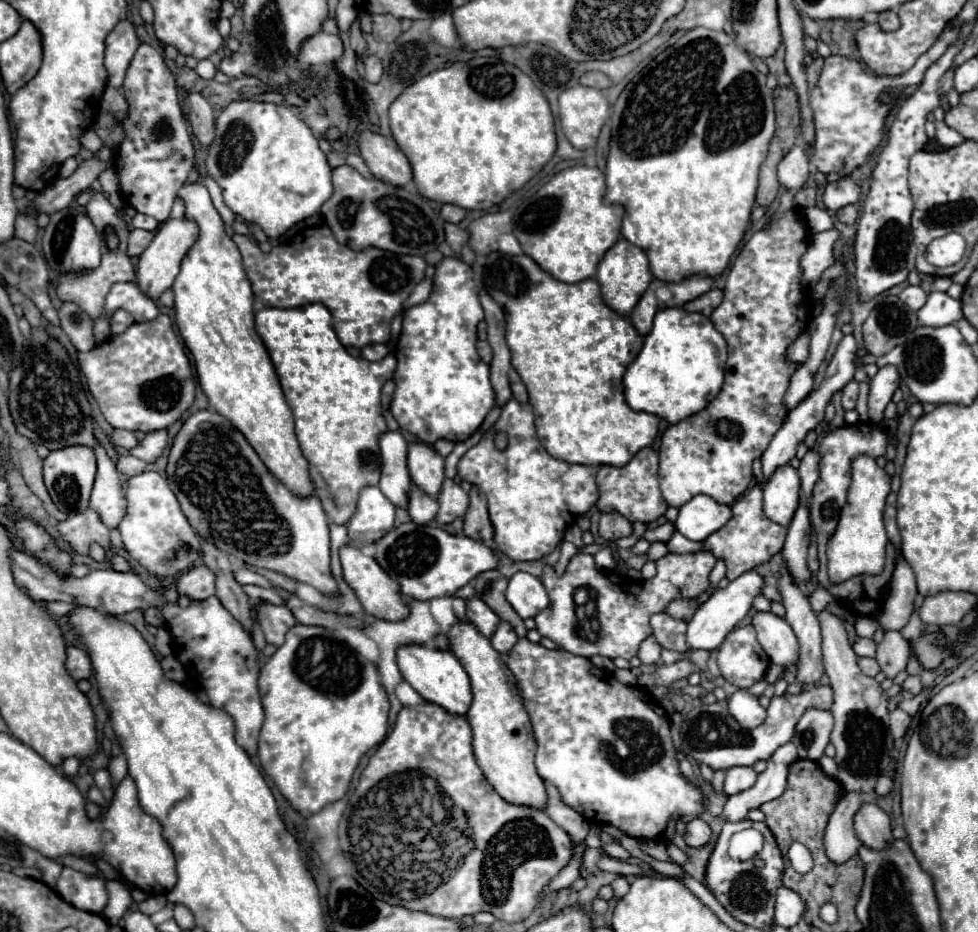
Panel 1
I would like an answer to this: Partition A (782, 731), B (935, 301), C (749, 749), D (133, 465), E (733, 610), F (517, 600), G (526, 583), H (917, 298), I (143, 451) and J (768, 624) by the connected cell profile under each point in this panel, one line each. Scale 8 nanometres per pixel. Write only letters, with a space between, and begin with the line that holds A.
A C
B
D
E
F G
H
I
J

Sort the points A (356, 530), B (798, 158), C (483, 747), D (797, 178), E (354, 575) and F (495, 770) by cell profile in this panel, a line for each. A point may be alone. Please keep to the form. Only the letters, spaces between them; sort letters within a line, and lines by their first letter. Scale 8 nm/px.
A
B D
C F
E

